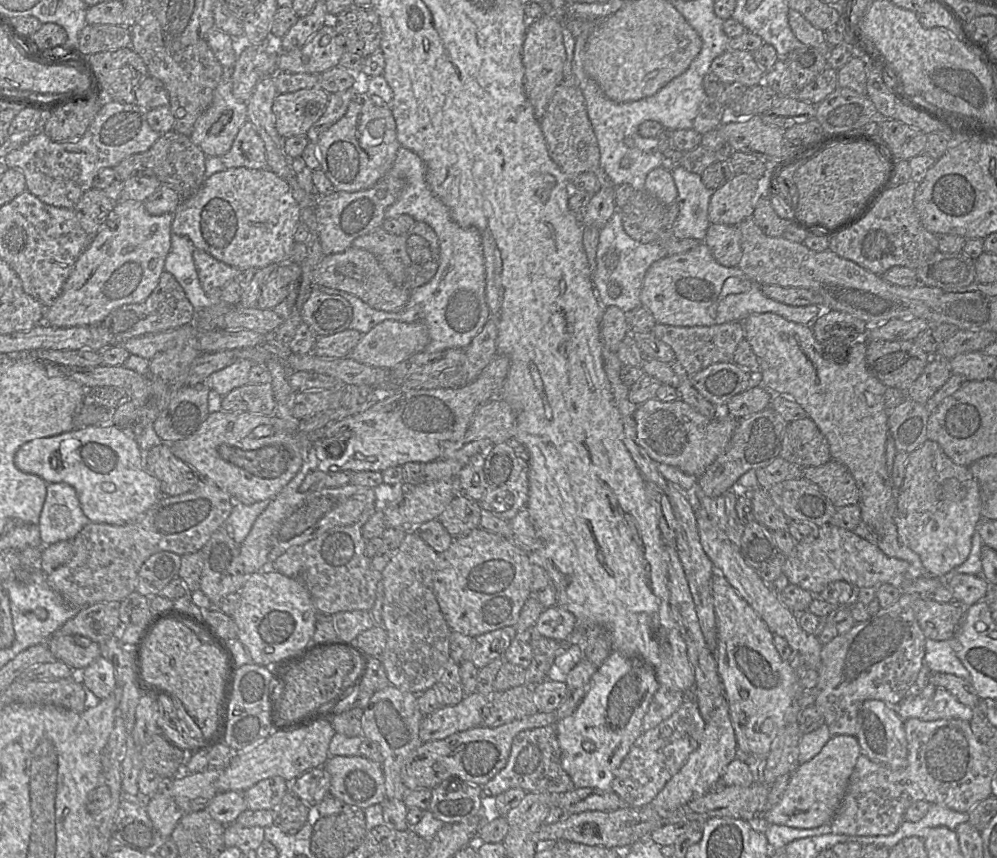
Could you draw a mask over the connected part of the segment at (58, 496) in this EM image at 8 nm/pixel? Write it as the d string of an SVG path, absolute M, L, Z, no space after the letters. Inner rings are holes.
M47 483L47 495L39 518L43 545L73 540L91 521L83 513L75 489L66 483Z

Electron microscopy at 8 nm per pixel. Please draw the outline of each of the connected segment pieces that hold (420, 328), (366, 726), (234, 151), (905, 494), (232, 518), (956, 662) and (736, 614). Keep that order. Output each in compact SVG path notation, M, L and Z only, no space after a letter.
M385 320L362 335L349 357L362 364L391 369L412 354L422 352L428 342L429 332L423 322L404 323Z
M389 685L371 697L362 717L362 736L375 742L382 756L386 799L403 800L407 789L401 778L401 769L422 741L419 737L423 715L418 707L417 694Z
M250 121L239 130L231 149L221 157L226 169L244 167L266 169L267 157L263 140Z
M929 439L909 454L903 483L896 491L895 524L903 544L919 556L926 575L947 578L966 561L981 519L979 485L969 467L954 463Z
M265 499L253 504L244 504L235 502L232 511L225 521L226 529L229 535L241 544L251 530L256 518L269 505L271 499Z
M926 638L924 666L932 673L942 672L970 681L970 673L957 657L949 640Z
M719 572L713 575L711 593L717 626L714 656L737 746L742 755L764 761L792 703L796 672L790 663L781 659L768 625Z

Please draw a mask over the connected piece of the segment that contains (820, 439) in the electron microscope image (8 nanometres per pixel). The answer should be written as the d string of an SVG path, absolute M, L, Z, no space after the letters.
M808 416L786 425L779 456L800 468L822 466L831 460L826 438Z

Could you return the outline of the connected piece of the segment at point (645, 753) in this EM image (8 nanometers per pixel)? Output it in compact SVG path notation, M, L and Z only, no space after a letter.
M687 697L669 718L642 732L634 741L615 772L611 790L627 806L640 807L651 803L666 783L682 768L689 755L698 748L704 728L705 721L696 700Z

